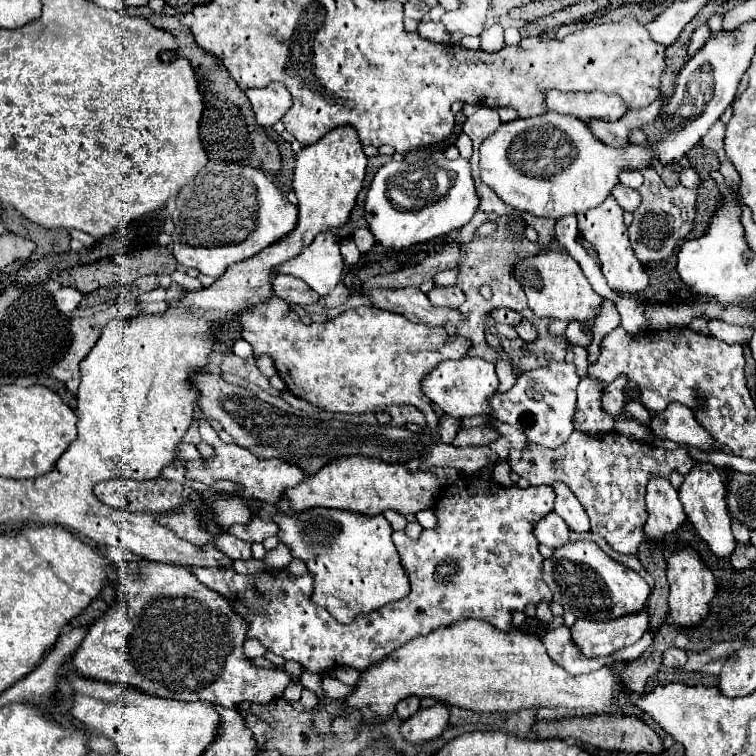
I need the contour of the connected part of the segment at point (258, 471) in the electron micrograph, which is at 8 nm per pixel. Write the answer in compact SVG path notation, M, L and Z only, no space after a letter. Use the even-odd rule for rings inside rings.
M201 419L199 421L199 432L201 432L201 438L214 445L216 453L214 457L210 459L196 459L196 461L190 461L188 463L188 477L190 479L196 479L196 481L206 481L208 477L212 479L230 479L234 483L238 483L242 487L242 495L246 497L256 497L260 501L266 501L270 505L274 505L278 501L278 497L284 493L284 489L288 487L294 487L298 485L302 479L304 479L304 473L300 473L300 469L296 469L294 465L288 465L280 459L258 459L256 455L252 455L248 449L244 447L238 447L234 443L222 443L216 435L216 431L212 429L210 421Z

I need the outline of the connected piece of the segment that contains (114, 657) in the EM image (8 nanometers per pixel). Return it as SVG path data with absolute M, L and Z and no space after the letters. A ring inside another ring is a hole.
M146 559L130 561L120 575L120 583L124 585L122 601L110 607L104 617L96 619L74 653L74 667L84 677L132 685L144 693L166 699L210 701L224 707L236 707L242 701L270 703L272 699L282 697L284 689L292 683L290 673L282 669L260 669L244 657L242 643L246 625L242 617L236 617L236 613L228 609L228 601L200 585L188 569Z

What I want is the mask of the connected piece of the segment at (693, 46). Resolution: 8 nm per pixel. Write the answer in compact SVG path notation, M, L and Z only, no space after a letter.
M704 23L704 25L700 25L696 31L694 31L694 35L692 35L692 41L690 41L690 55L688 57L692 57L692 53L696 51L696 49L700 49L700 45L706 41L706 37L712 33L712 29L710 29L710 25L708 23Z

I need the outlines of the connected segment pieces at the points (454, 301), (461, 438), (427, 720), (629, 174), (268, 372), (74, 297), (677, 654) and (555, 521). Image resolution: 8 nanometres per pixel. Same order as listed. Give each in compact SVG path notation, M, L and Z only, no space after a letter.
M434 287L428 291L428 299L436 307L460 307L464 303L464 293L458 287Z
M484 425L484 427L470 427L470 429L460 429L456 439L452 441L454 447L468 447L468 445L490 445L492 441L496 441L500 437L500 433L490 427L490 425Z
M436 703L432 707L422 707L418 709L416 715L412 715L410 719L406 719L400 727L402 735L410 741L410 743L424 743L428 739L438 737L446 723L450 719L450 711L446 703Z
M622 171L620 183L630 189L638 189L642 185L642 175L640 175L640 171Z
M266 355L256 358L256 366L267 378L277 374L273 361Z
M62 287L62 289L58 289L58 291L54 293L53 298L54 301L56 301L56 307L58 307L62 313L70 313L70 311L74 311L74 309L80 305L82 293L76 291L76 289L72 289L72 287Z
M672 647L672 649L668 649L668 651L664 653L662 665L664 665L666 669L682 669L682 667L686 665L686 653L684 653L682 649Z
M554 511L548 513L546 517L542 517L536 525L534 525L534 537L538 539L538 543L548 545L548 547L560 547L564 543L570 541L570 529L564 523L564 519L560 519L560 515L556 515Z

